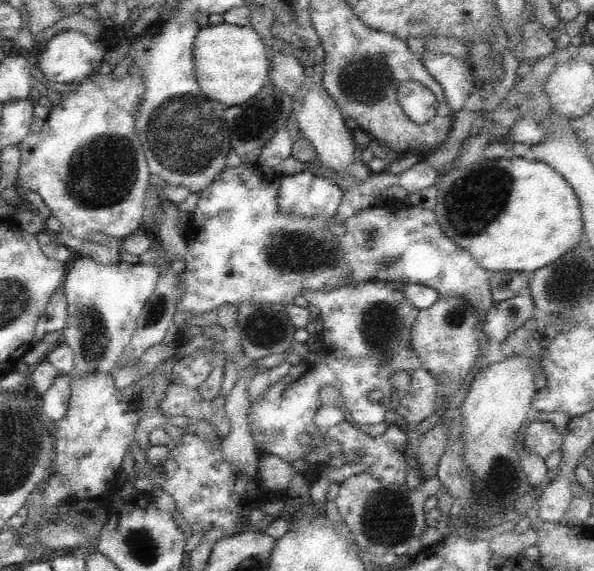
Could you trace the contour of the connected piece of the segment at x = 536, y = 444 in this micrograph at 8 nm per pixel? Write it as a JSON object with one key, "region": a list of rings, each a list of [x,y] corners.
{"region":[[[549,420],[533,421],[526,428],[523,443],[524,447],[546,459],[550,453],[561,449],[563,435]]]}

